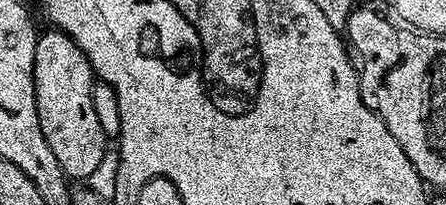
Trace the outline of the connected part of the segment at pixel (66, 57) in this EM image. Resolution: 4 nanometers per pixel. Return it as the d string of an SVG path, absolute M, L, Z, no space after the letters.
M47 28L47 31L44 34L42 31L35 40L33 80L37 120L41 120L45 144L53 148L57 164L61 164L68 179L86 180L93 176L97 164L101 164L101 156L109 153L109 139L105 132L101 132L97 111L93 108L93 75L85 52L77 48L77 44L68 34Z

